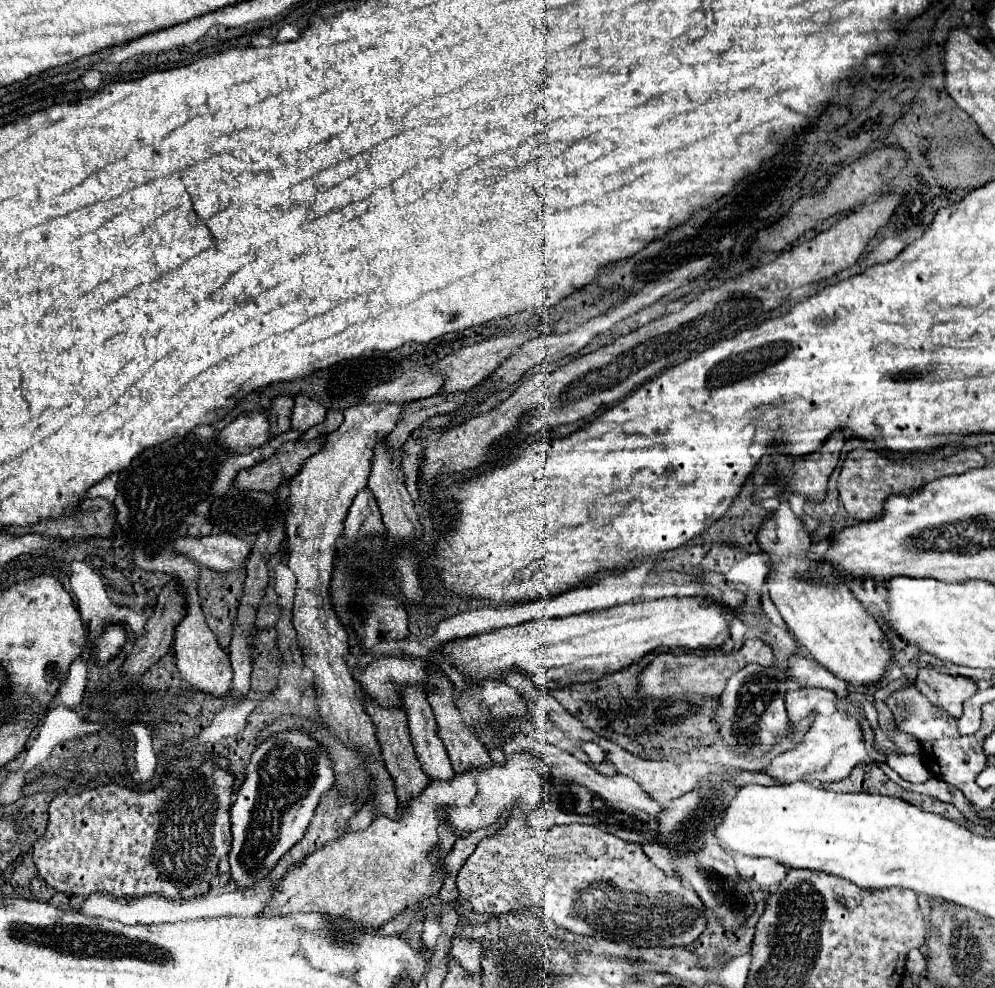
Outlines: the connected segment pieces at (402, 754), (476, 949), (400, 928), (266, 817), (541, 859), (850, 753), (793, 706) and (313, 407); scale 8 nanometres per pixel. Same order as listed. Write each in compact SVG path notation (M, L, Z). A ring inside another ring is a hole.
M364 696L364 702L366 702L368 716L372 718L372 722L376 726L376 736L378 736L378 742L380 742L380 748L382 748L382 756L384 756L386 770L394 778L394 786L396 786L396 794L398 794L400 804L404 804L404 800L410 800L410 796L418 796L430 784L428 782L428 776L424 774L424 770L422 770L422 766L420 766L420 762L416 758L414 746L410 742L406 714L402 710L382 708L382 706L374 704L372 700L368 700L366 696Z
M454 938L452 940L452 950L448 954L448 962L460 962L462 968L466 968L468 972L480 972L482 966L482 956L484 956L484 948L482 948L482 942L476 940L476 942L468 942L468 940L458 940Z
M408 906L402 910L396 918L388 920L378 932L380 936L404 936L414 948L422 948L422 926L424 926L426 914L420 906Z
M300 730L282 732L278 736L264 740L256 748L250 764L246 766L246 780L242 788L238 790L236 800L230 808L232 850L228 858L230 858L230 868L232 868L230 872L232 880L240 888L252 888L256 882L264 880L266 874L276 866L276 862L304 836L322 792L328 792L332 784L334 784L334 774L330 768L330 756L306 732L300 732Z
M512 816L504 830L492 838L480 840L476 852L462 866L456 884L460 890L458 902L466 902L474 913L496 916L512 910L512 906L536 908L542 918L552 918L558 926L576 934L626 940L636 946L688 946L706 928L706 920L702 916L704 904L692 888L686 888L682 880L668 878L664 872L660 872L660 868L648 860L638 844L624 842L598 826L568 824L554 826L552 830L544 832L532 832L532 828L526 824L526 816ZM688 918L692 918L694 926L686 926Z
M834 712L832 716L818 714L816 720L812 722L810 730L806 732L804 740L796 748L772 758L770 764L760 770L760 774L766 774L780 784L792 784L796 780L818 782L818 784L840 782L852 772L852 768L858 762L870 760L860 736L862 736L862 730L860 730L858 722L846 720L846 712Z
M820 688L788 690L786 692L786 712L788 712L790 722L796 724L802 718L806 718L816 708L816 704L822 700L834 702L834 694L828 690L820 690Z
M298 396L294 400L294 408L290 414L290 422L292 428L298 432L306 432L308 428L316 426L322 422L322 404L306 398L306 396Z

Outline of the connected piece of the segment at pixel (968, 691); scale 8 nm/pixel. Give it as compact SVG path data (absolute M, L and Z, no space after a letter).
M950 674L948 684L946 684L946 678L942 678L942 692L938 692L932 684L920 682L920 680L916 680L916 686L930 702L944 708L954 718L962 716L962 702L966 702L978 690L974 680L962 678L962 676L952 676L952 674Z

